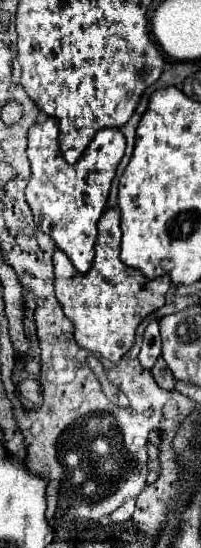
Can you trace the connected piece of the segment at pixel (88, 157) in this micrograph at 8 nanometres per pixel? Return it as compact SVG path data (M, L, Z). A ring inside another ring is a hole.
M49 117L43 125L37 123L29 129L27 155L31 163L31 181L25 189L25 197L37 227L55 241L79 273L87 273L95 257L93 245L97 239L97 221L105 211L115 169L125 153L125 137L119 129L101 129L81 159L75 165L69 165L61 157L57 135L59 120L55 117Z

